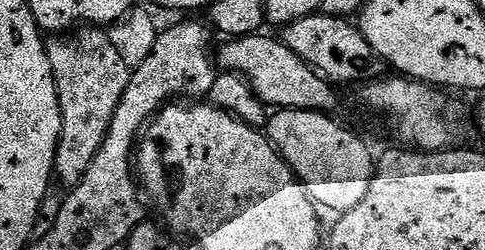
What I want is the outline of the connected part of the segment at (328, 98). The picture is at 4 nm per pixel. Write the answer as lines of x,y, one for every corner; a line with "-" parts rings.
265,33
229,38
218,47
218,63
224,71
237,71
248,78
254,93
272,109
290,111
335,112
336,91
329,80
313,69
298,53
294,53
279,38
271,39

